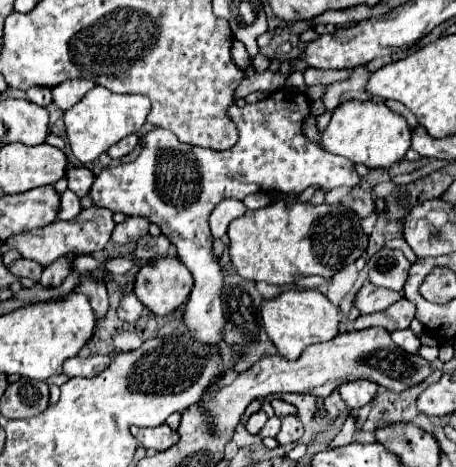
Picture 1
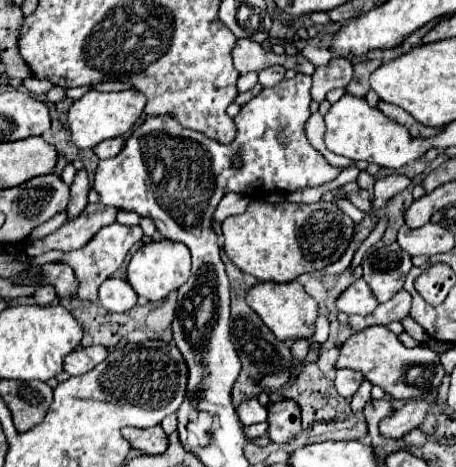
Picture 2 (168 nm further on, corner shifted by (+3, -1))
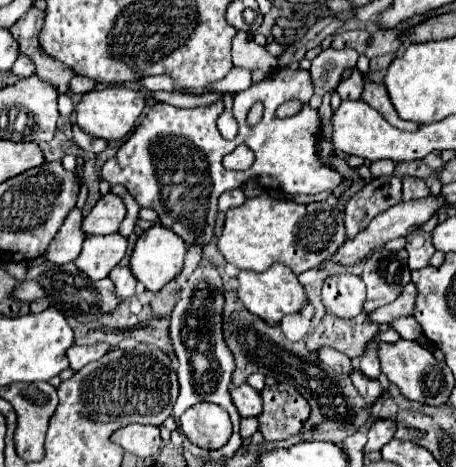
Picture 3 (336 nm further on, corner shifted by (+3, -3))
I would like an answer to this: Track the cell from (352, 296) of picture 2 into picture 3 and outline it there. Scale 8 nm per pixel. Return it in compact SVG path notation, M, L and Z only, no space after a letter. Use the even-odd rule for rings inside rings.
M353 274L329 276L321 290L321 302L333 316L355 318L359 312L363 312L365 284Z

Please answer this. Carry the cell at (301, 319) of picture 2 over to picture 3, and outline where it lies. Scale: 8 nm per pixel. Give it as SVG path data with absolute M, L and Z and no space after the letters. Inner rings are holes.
M273 264L273 268L267 268L265 272L243 270L237 274L237 282L239 282L237 298L245 304L249 312L263 318L267 324L279 324L285 314L299 312L303 302L307 300L305 288L299 284L297 276L289 272L289 268L285 268L283 264Z

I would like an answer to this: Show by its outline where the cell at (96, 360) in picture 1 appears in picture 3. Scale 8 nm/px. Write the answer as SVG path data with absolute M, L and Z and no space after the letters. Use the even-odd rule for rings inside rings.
M73 344L67 350L67 358L71 362L71 368L77 372L85 364L99 360L107 352L109 352L109 344L93 344L93 346L77 346L77 344Z

